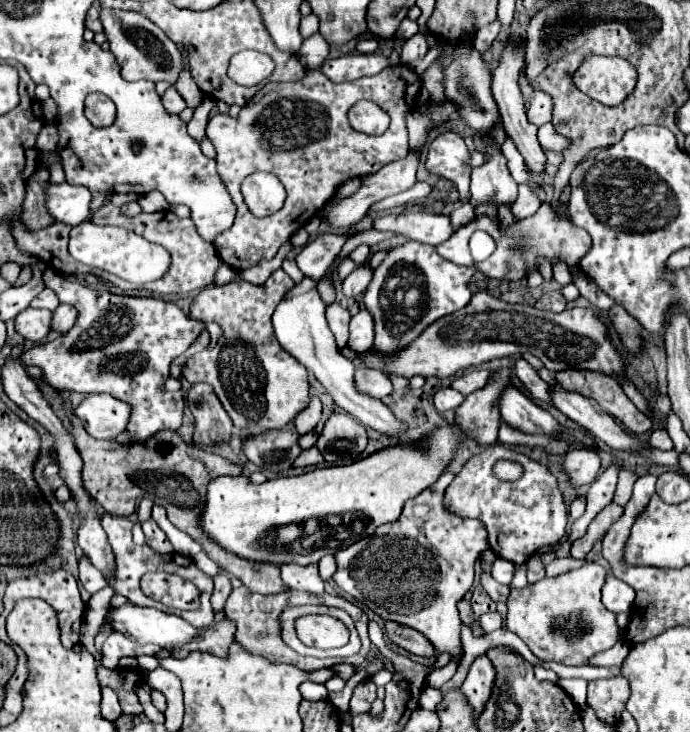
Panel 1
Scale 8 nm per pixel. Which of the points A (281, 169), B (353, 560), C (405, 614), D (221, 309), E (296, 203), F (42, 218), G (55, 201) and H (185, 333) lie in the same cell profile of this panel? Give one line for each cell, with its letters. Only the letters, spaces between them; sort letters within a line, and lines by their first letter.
A E
B C
D
F
G
H

